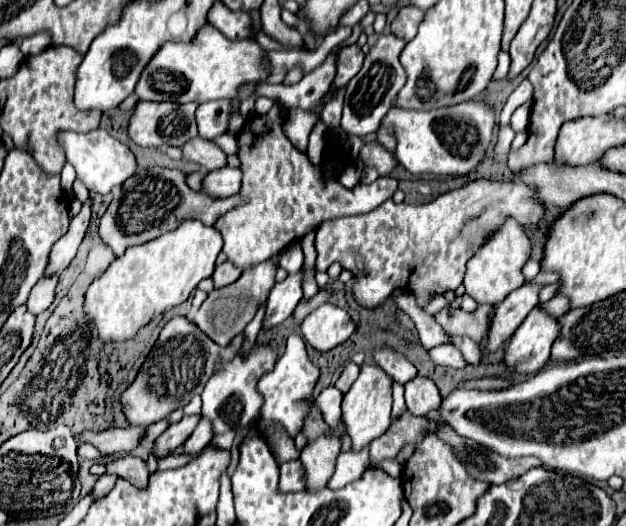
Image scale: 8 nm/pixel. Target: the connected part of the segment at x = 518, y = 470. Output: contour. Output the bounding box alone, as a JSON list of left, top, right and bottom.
[436,426,542,484]

